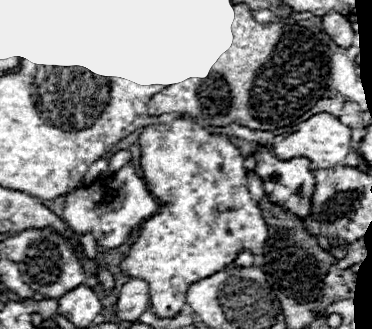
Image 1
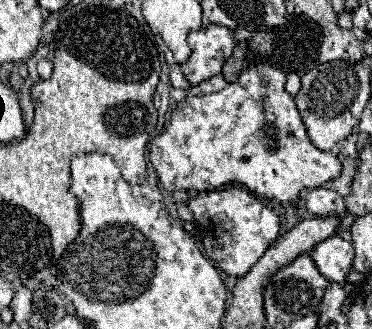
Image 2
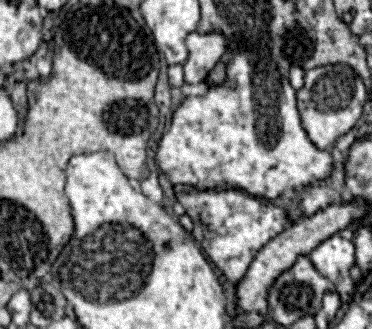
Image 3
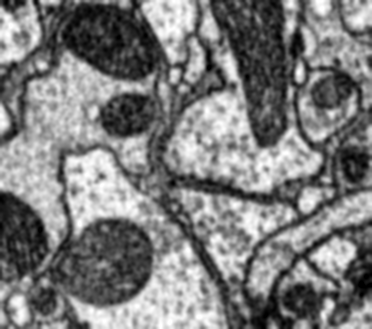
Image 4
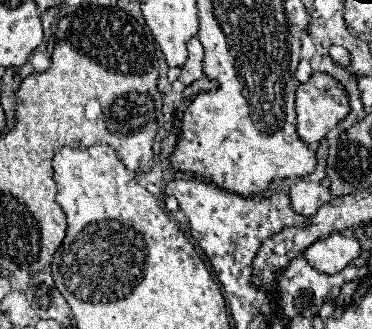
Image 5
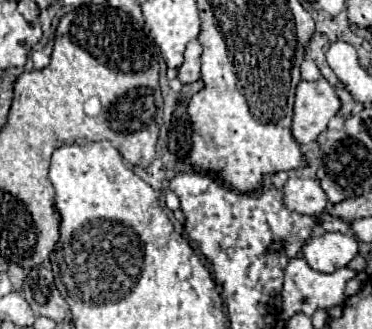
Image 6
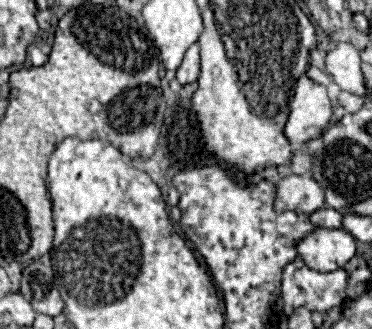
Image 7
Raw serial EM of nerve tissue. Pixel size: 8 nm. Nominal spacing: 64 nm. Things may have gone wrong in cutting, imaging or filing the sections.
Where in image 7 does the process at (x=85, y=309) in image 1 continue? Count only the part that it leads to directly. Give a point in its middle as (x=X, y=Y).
(x=328, y=249)

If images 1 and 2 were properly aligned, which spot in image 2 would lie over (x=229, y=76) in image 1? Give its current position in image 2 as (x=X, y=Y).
(x=106, y=106)

